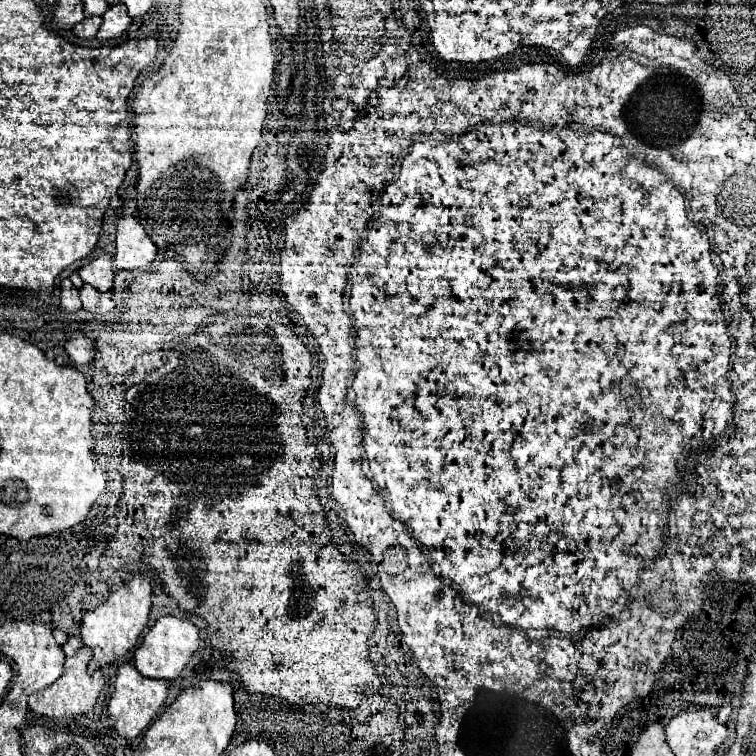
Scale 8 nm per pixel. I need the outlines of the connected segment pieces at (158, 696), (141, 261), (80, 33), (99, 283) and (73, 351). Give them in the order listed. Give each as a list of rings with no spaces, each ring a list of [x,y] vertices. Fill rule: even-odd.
[[[129,662],[121,664],[117,668],[117,680],[115,680],[115,690],[113,690],[113,696],[109,700],[109,716],[115,720],[115,728],[117,732],[127,738],[127,740],[133,740],[137,738],[139,734],[145,732],[145,728],[151,724],[151,720],[155,718],[157,710],[165,704],[165,698],[167,698],[167,682],[165,680],[151,680],[151,678],[145,678],[137,672],[137,668]]]
[[[123,216],[117,224],[117,270],[137,270],[145,268],[157,256],[157,248],[133,216]]]
[[[91,16],[91,18],[85,18],[81,24],[77,24],[73,28],[73,34],[77,38],[81,38],[81,40],[93,40],[97,30],[99,30],[99,26],[101,26],[101,18],[99,16]]]
[[[103,254],[99,258],[93,258],[89,264],[79,268],[79,276],[83,282],[95,286],[99,292],[109,292],[113,286],[113,276],[115,276],[113,256]]]
[[[75,336],[75,338],[67,340],[65,350],[75,364],[87,364],[95,354],[93,340],[89,340],[87,336]]]

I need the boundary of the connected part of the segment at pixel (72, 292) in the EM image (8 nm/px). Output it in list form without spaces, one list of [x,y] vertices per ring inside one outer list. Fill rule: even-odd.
[[[65,278],[61,282],[61,308],[63,310],[79,310],[81,308],[81,300],[79,300],[79,290],[73,286],[73,282],[69,278]]]

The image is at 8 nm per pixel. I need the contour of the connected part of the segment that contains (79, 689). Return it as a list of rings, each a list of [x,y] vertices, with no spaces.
[[[81,646],[75,656],[67,656],[65,658],[65,670],[63,670],[61,678],[57,682],[53,682],[49,688],[33,692],[29,696],[29,708],[35,714],[49,716],[49,718],[67,718],[67,716],[89,712],[95,706],[97,696],[103,688],[103,674],[101,672],[93,672],[93,674],[87,672],[87,664],[91,658],[93,658],[93,652],[87,646]]]

